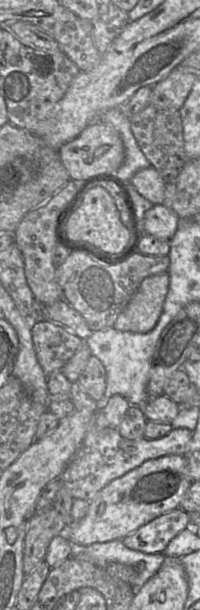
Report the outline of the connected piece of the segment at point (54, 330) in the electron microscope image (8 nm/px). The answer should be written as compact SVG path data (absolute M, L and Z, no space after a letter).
M49 319L32 321L31 330L36 357L46 377L61 370L84 342L66 327Z

